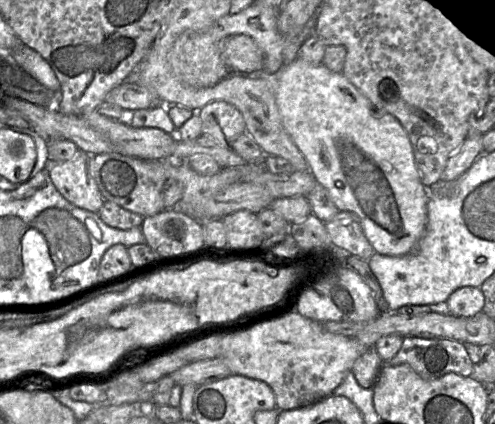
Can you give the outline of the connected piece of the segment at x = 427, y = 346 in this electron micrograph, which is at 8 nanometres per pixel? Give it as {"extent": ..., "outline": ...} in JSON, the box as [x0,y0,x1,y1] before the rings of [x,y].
{"extent":[384,337,473,380],"outline":[[[404,337],[399,352],[384,364],[407,364],[426,380],[437,379],[447,373],[468,377],[473,372],[473,364],[465,345],[445,338]]]}

